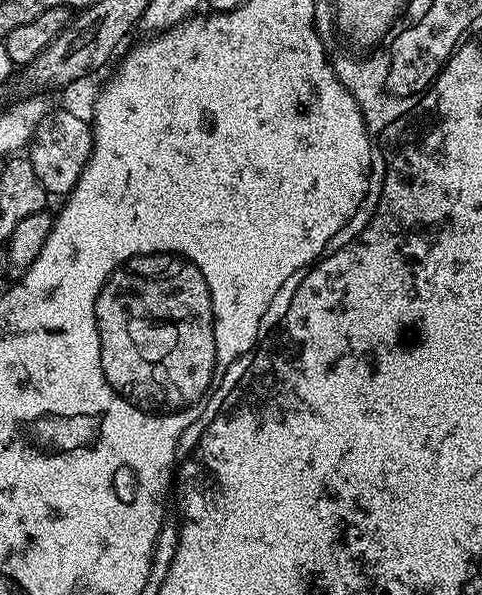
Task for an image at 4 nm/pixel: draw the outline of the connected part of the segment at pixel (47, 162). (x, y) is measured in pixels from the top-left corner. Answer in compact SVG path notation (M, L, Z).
M52 109L42 124L35 130L29 143L29 160L33 164L33 172L37 172L37 180L47 190L48 195L66 196L77 184L81 172L87 167L93 148L91 122L71 110Z

